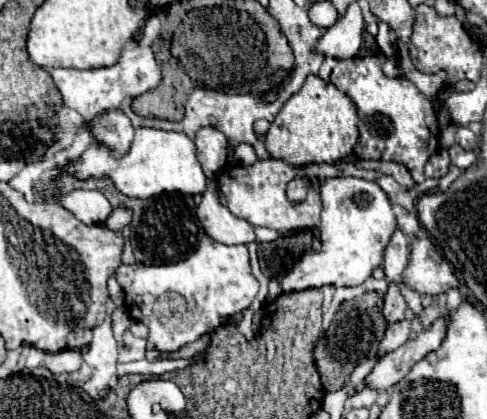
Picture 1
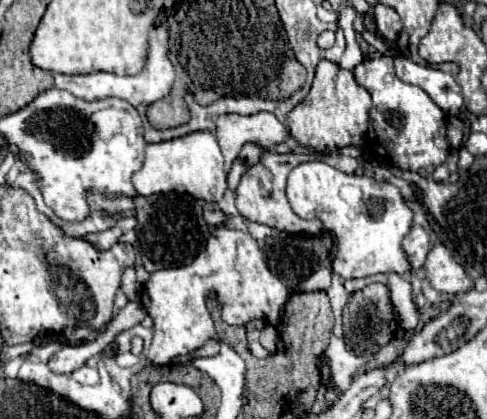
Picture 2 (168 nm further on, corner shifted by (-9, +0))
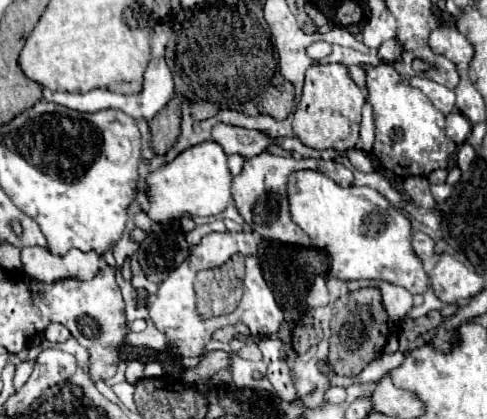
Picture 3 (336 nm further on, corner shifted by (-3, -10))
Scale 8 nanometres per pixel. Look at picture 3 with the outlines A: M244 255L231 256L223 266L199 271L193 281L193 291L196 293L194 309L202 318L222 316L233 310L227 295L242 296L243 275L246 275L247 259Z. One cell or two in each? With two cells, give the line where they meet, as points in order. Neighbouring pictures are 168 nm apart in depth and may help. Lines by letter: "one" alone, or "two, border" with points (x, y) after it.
A: one

